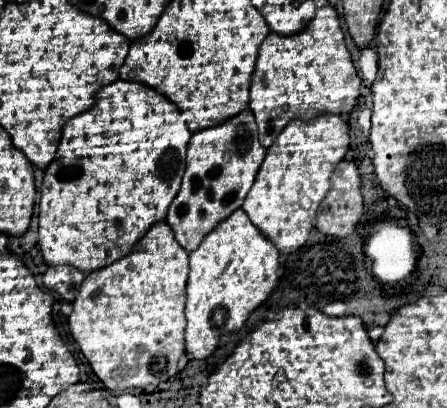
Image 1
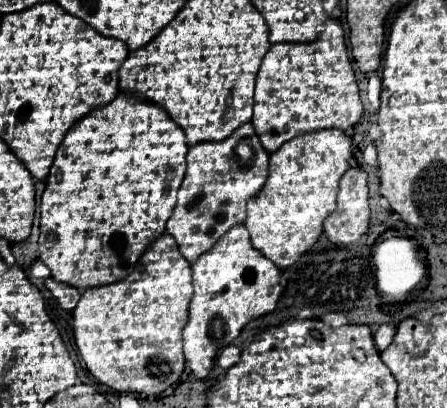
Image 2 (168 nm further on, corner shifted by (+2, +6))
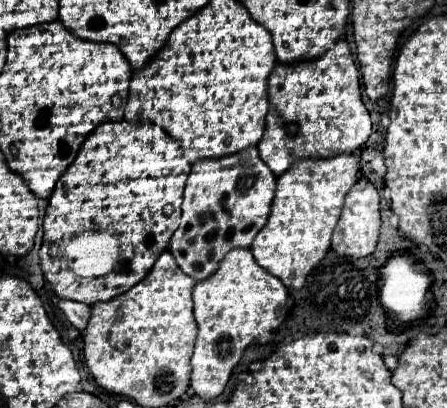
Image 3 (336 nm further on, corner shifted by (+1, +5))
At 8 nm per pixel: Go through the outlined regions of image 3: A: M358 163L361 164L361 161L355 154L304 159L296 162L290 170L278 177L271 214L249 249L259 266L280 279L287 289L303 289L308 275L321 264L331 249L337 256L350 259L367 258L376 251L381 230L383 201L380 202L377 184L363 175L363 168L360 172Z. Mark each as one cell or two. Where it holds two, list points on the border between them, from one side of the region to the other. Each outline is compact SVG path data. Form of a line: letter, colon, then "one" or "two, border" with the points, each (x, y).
A: two, border (363, 175), (345, 195), (343, 207), (330, 237), (331, 248)

